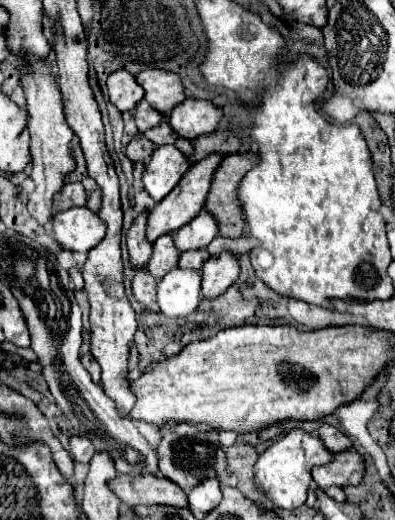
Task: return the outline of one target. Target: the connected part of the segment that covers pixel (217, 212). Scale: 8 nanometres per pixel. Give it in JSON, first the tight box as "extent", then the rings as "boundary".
{"extent":[205,154,259,238],"boundary":[[[243,154],[225,156],[215,172],[211,192],[207,196],[205,210],[219,222],[219,234],[227,238],[239,238],[247,232],[245,216],[241,216],[241,202],[237,200],[237,188],[245,172],[257,164],[259,156],[245,158]]]}

